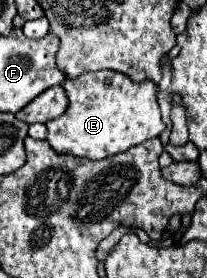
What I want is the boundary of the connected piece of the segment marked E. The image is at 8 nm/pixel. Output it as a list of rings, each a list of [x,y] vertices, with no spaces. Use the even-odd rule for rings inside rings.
[[[98,70],[98,72],[86,72],[78,80],[66,80],[64,84],[48,88],[46,92],[36,96],[26,108],[22,108],[16,116],[20,120],[26,120],[28,124],[48,122],[46,140],[60,154],[104,160],[108,156],[122,154],[140,142],[158,138],[164,132],[166,126],[162,122],[156,94],[158,84],[152,80],[136,82],[122,72]],[[62,86],[66,92],[62,90]]]

